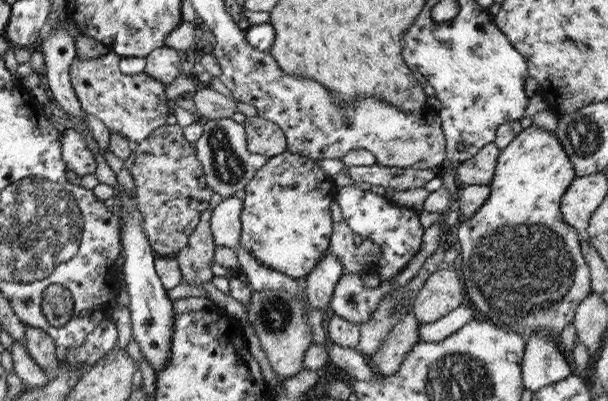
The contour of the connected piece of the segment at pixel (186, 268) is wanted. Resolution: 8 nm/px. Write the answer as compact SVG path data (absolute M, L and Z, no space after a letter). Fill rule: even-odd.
M211 209L202 211L196 227L187 237L187 244L172 255L177 259L182 284L202 287L203 283L214 277L208 266L208 263L212 263L215 247L209 226L210 216Z

